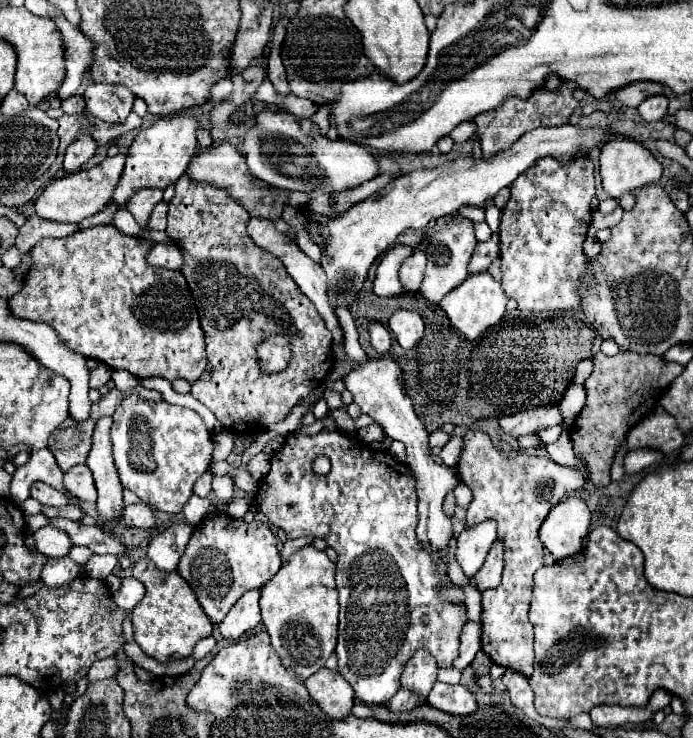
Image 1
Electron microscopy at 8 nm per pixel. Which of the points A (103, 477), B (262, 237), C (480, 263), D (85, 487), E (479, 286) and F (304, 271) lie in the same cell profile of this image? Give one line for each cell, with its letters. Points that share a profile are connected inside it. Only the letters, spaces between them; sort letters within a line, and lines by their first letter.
A
B F
C
D
E

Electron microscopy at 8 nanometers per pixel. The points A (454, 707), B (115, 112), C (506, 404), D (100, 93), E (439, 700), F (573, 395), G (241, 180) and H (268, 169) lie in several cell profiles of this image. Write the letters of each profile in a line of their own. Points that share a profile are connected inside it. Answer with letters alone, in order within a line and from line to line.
A E
B D
C
F
G
H

